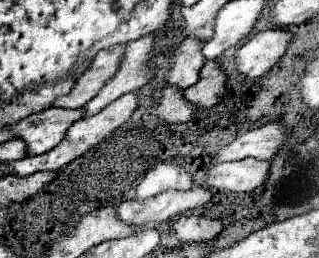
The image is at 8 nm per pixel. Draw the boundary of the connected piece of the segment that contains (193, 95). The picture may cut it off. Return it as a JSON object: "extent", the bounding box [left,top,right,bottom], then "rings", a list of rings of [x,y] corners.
{"extent":[183,61,225,109],"rings":[[[207,61],[195,85],[183,91],[183,97],[197,109],[209,109],[219,103],[225,93],[225,75],[215,61]]]}

